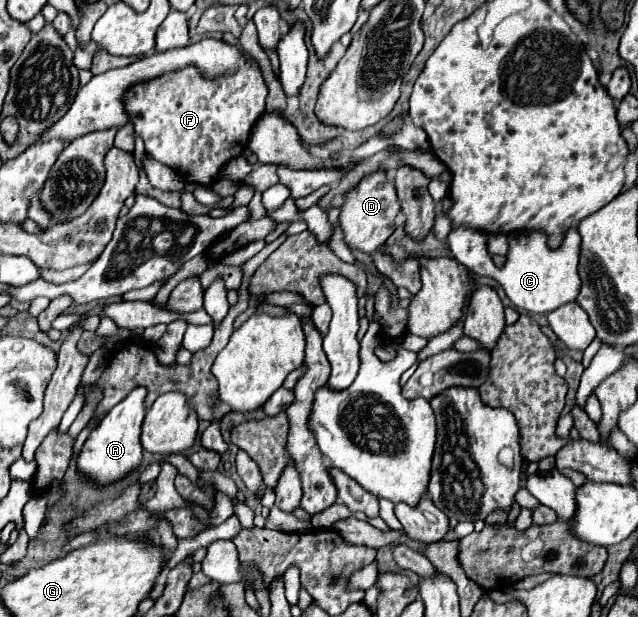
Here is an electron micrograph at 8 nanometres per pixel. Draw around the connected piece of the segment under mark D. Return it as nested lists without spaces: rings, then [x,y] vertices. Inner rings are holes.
[[[376,170],[364,176],[358,186],[354,186],[344,196],[344,204],[340,206],[340,226],[344,230],[344,240],[350,248],[358,248],[366,254],[376,252],[388,236],[394,232],[394,218],[400,212],[400,202],[396,198],[394,184],[386,180],[384,170]]]

